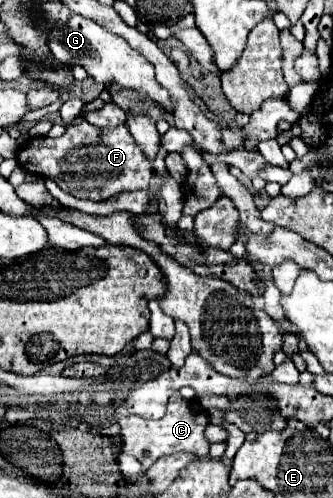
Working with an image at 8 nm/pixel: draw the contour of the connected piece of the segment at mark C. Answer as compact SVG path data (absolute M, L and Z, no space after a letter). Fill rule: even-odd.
M175 393L169 399L165 417L161 417L157 421L141 419L137 415L129 415L129 417L121 417L117 423L121 425L121 437L125 441L123 453L127 453L127 455L135 457L137 461L141 461L141 465L145 469L149 469L159 457L173 455L177 451L193 453L201 459L209 455L209 441L205 437L205 427L209 425L209 413L195 399L187 401L179 393Z

